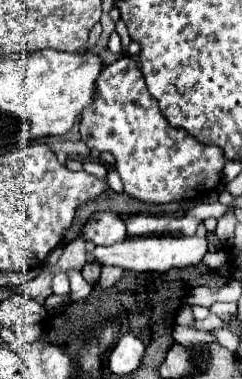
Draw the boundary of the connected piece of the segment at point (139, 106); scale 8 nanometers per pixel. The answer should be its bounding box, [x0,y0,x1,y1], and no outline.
[80,58,226,204]

